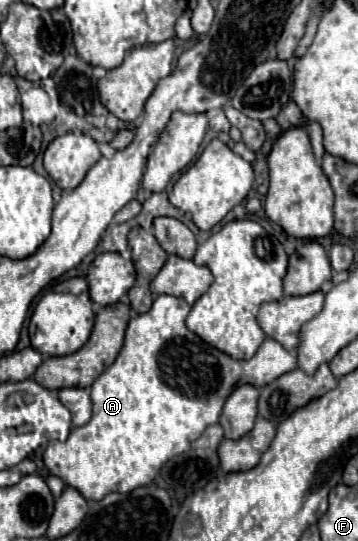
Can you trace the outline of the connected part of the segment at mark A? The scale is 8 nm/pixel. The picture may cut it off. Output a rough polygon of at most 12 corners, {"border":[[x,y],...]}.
{"border":[[160,294],[92,384],[92,418],[50,442],[50,474],[88,500],[152,484],[242,384],[250,360],[184,324]]}

